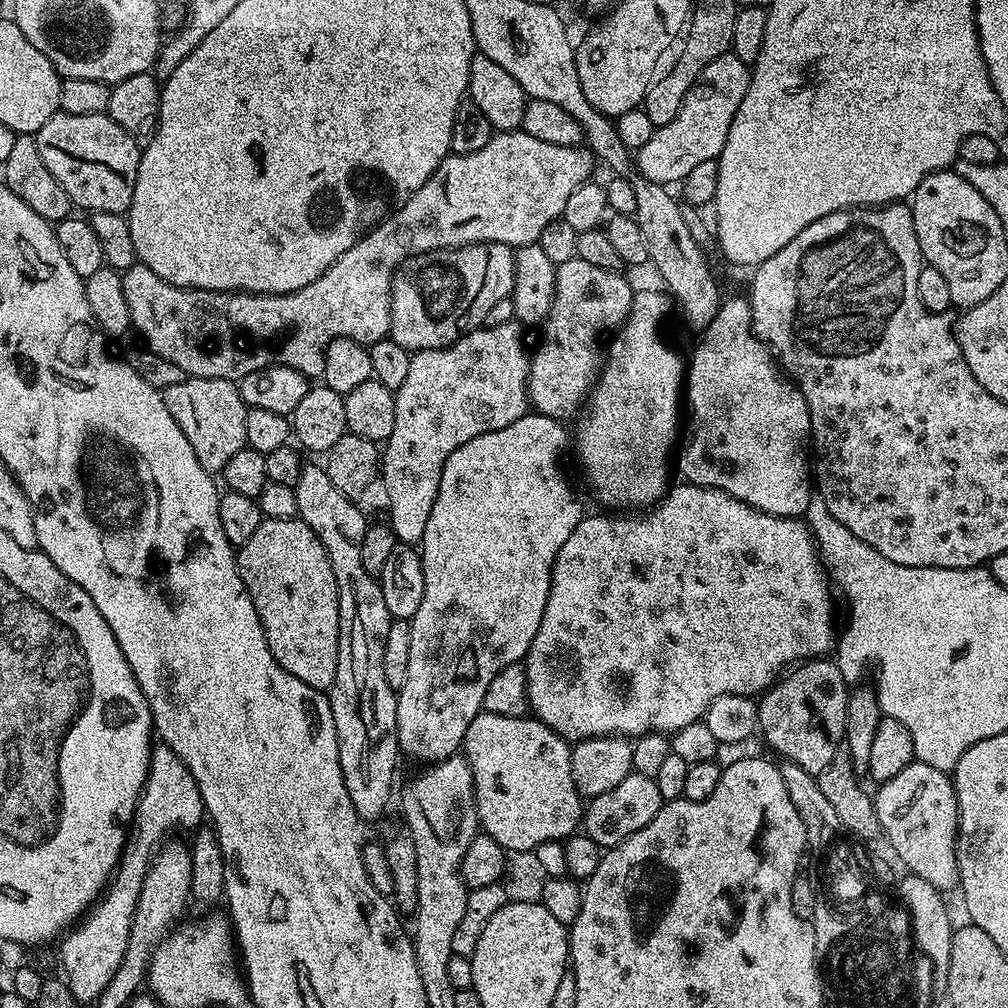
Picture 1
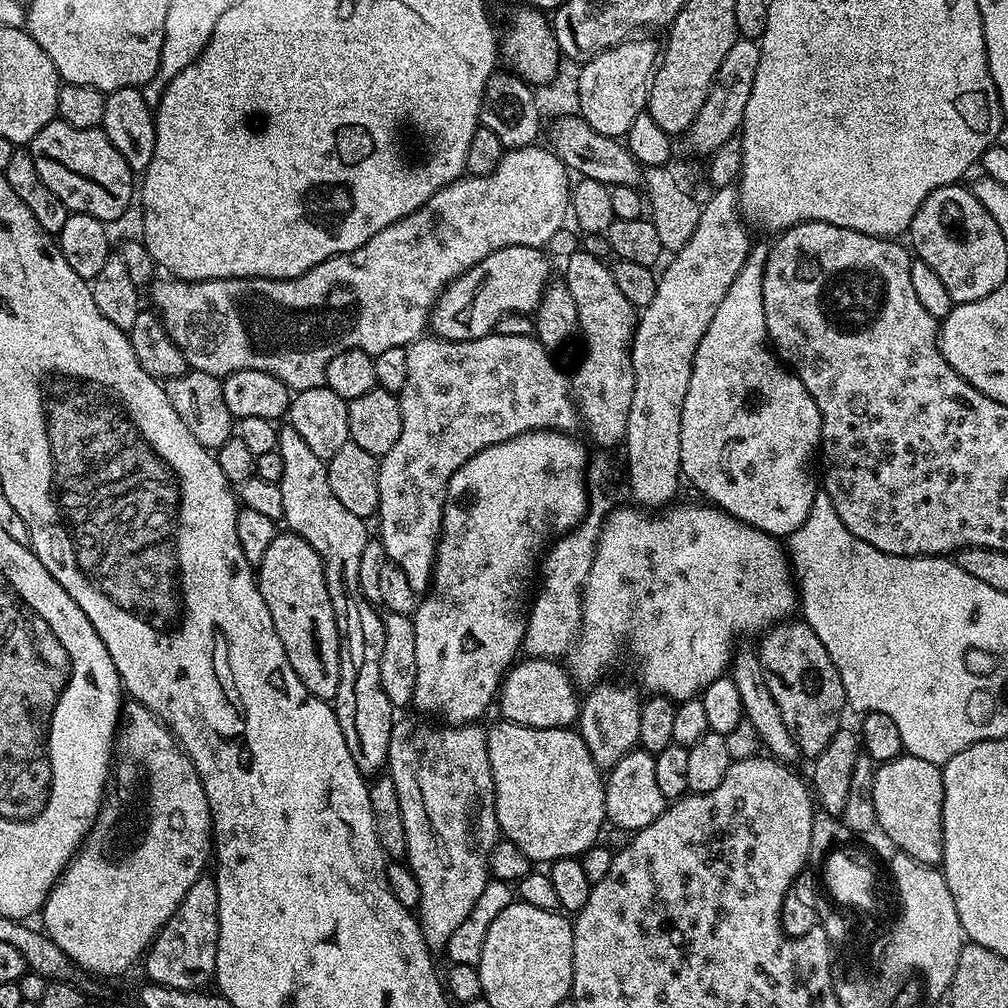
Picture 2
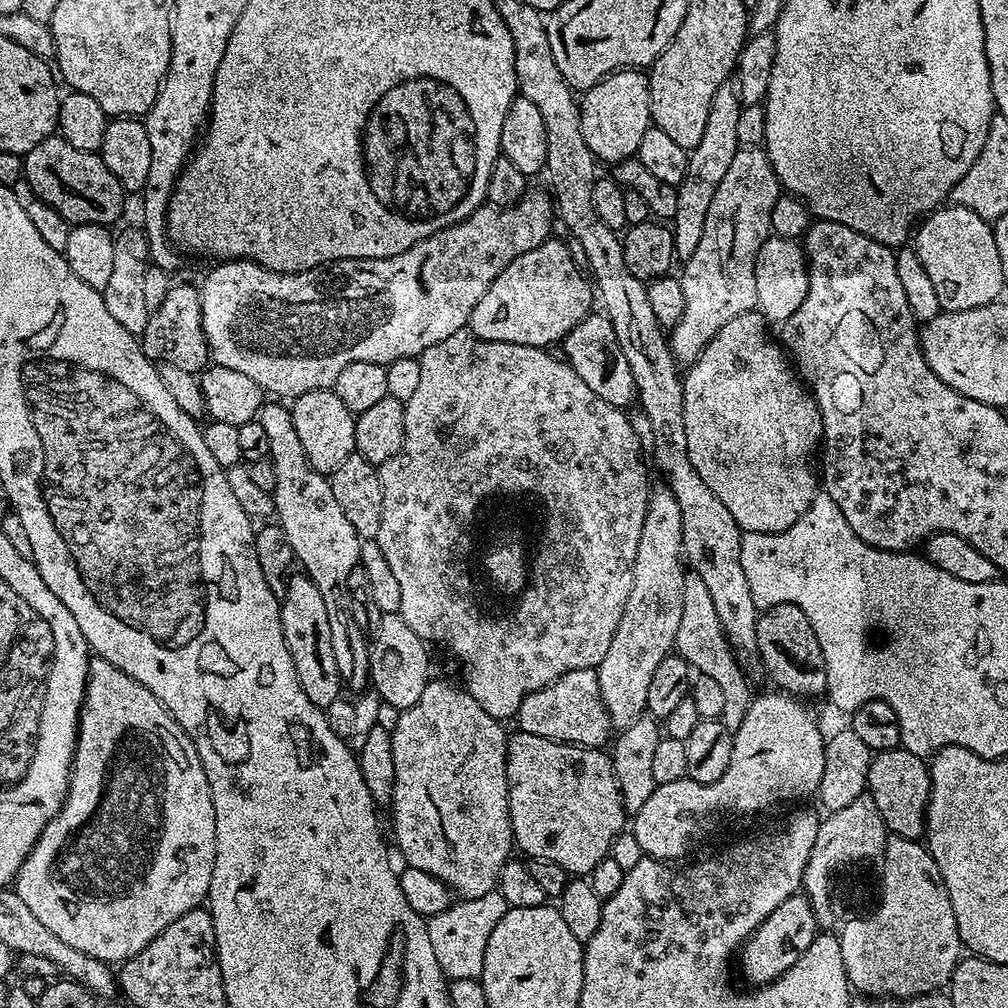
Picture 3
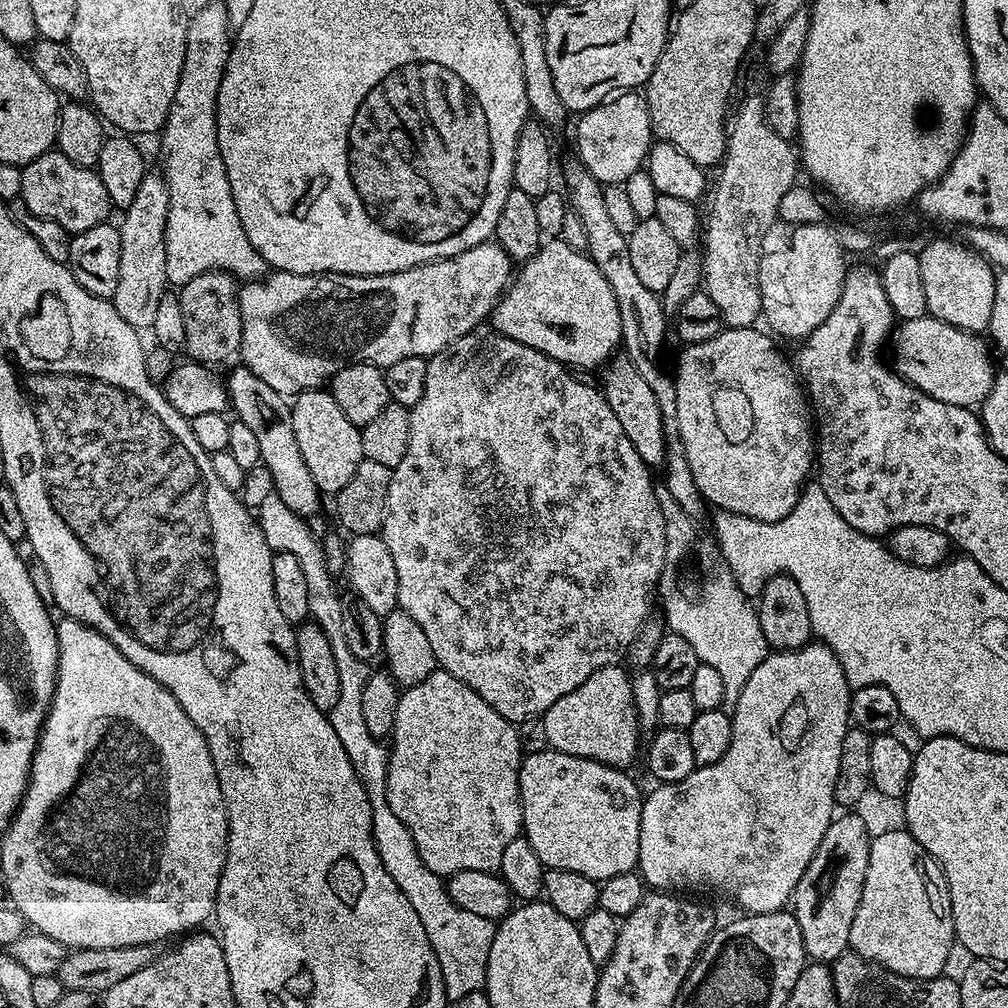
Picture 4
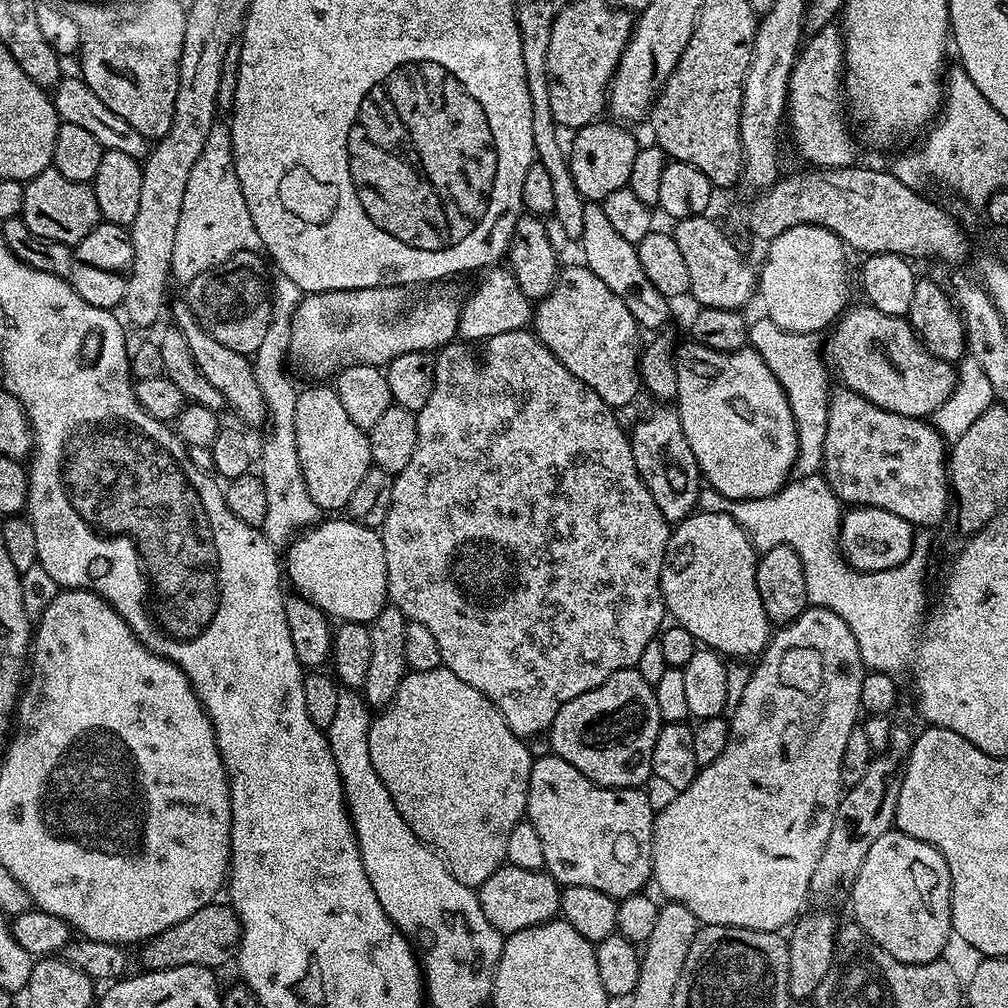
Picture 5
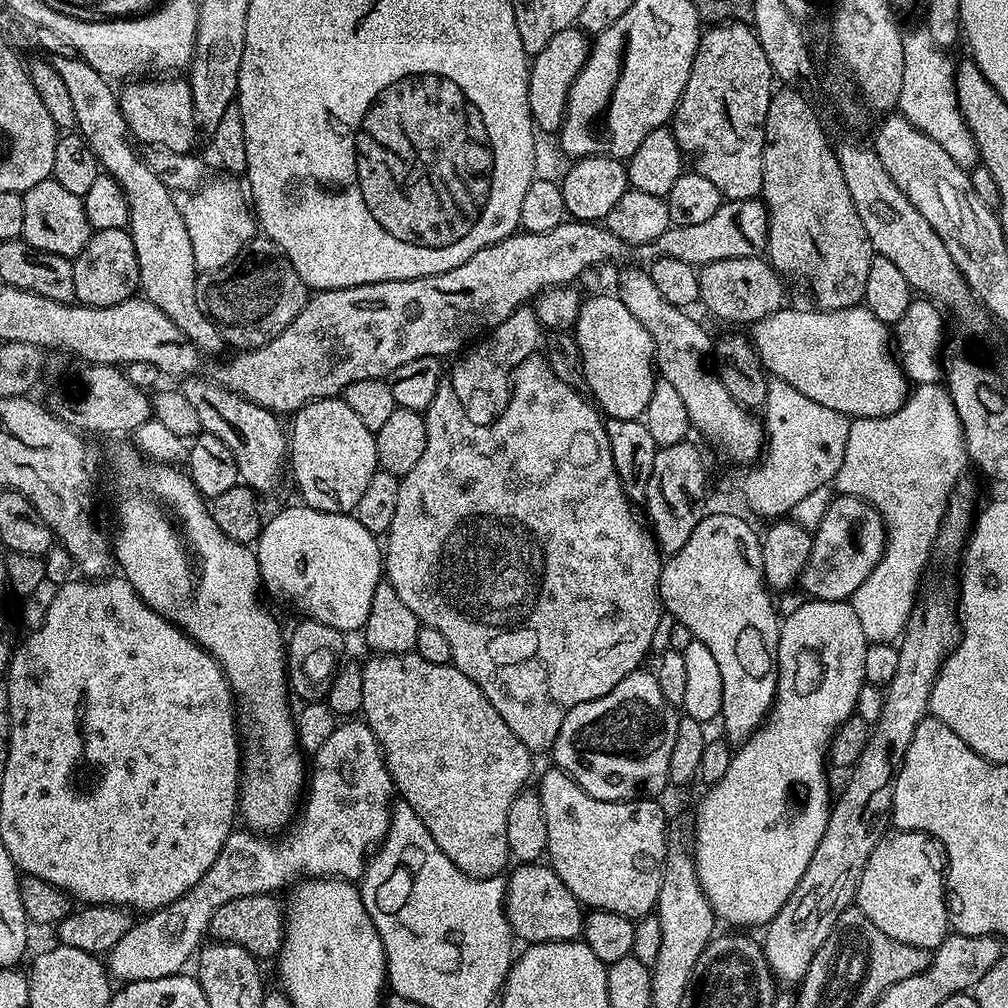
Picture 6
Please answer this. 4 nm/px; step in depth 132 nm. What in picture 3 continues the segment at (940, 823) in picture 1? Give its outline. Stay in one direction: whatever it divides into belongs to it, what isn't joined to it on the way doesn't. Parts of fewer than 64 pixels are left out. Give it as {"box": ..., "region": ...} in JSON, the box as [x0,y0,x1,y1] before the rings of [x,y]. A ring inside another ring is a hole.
{"box":[866,747,932,840],"region":[[[904,747],[878,752],[872,757],[866,792],[873,796],[879,813],[892,836],[920,840],[926,832],[928,795],[932,792],[932,774],[927,759],[910,754]]]}

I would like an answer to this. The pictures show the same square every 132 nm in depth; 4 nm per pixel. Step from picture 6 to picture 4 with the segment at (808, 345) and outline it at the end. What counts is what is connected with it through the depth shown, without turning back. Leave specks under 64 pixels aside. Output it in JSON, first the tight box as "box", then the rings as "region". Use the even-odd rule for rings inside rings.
{"box":[891,316,996,409],"region":[[[933,316],[903,321],[895,329],[891,344],[896,355],[895,371],[906,383],[913,384],[930,398],[938,398],[938,402],[975,409],[984,403],[996,380],[994,360],[992,364],[985,337],[975,332],[964,332]]]}

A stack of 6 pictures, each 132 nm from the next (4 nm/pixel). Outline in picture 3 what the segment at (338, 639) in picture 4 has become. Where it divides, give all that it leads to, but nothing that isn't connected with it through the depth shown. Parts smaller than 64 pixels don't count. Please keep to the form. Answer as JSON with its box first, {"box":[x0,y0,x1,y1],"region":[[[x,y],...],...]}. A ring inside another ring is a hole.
{"box":[426,890,509,981],"region":[[[497,890],[482,894],[482,898],[453,902],[442,914],[427,917],[426,923],[430,934],[430,946],[434,946],[434,958],[442,966],[442,974],[449,981],[458,978],[479,980],[482,966],[486,962],[486,942],[494,934],[494,926],[502,922],[509,909],[506,898]]]}

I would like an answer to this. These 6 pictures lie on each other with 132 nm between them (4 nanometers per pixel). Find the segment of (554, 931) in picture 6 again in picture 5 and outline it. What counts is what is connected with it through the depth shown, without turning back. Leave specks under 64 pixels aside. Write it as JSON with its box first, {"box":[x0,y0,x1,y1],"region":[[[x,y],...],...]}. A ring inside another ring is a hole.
{"box":[478,863,561,934],"region":[[[505,863],[503,868],[494,870],[494,874],[490,874],[490,878],[480,884],[478,895],[482,914],[486,914],[490,926],[494,926],[501,934],[507,934],[557,919],[561,891],[561,885],[547,871],[522,870]]]}

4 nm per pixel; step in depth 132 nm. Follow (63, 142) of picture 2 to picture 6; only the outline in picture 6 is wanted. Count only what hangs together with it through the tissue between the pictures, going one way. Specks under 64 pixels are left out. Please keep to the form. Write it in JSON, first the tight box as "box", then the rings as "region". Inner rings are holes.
{"box":[22,178,93,258],"region":[[[51,178],[38,182],[38,186],[23,193],[26,206],[26,219],[22,221],[23,239],[38,250],[46,250],[50,254],[62,254],[75,258],[84,247],[93,229],[88,224],[84,201],[78,194],[70,194],[63,186]]]}

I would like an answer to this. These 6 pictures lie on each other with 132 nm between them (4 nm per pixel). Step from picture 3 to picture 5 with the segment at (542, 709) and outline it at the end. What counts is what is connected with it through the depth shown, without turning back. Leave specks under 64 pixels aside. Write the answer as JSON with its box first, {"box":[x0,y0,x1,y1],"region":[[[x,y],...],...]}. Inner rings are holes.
{"box":[550,667,661,788],"region":[[[636,667],[623,668],[610,674],[602,686],[560,707],[550,729],[551,751],[598,786],[638,788],[653,779],[654,742],[658,742],[661,723],[655,687]]]}

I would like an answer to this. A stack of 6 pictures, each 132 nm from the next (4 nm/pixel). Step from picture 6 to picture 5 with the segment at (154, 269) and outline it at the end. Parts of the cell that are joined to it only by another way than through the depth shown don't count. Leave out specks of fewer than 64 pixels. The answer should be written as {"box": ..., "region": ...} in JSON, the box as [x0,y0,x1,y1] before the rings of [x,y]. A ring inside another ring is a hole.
{"box":[170,302,268,425],"region":[[[180,302],[173,308],[171,305],[170,316],[171,312],[173,318],[176,319],[173,320],[175,327],[180,329],[180,333],[184,335],[186,342],[190,345],[190,354],[194,354],[194,362],[202,378],[206,378],[206,382],[213,384],[222,393],[225,405],[229,409],[232,407],[232,412],[241,420],[239,421],[241,425],[263,425],[268,419],[268,407],[262,398],[262,386],[258,386],[258,378],[252,369],[251,359],[230,350],[230,346],[218,342],[218,338],[209,334],[208,329],[196,319],[196,315],[193,314],[187,303]]]}

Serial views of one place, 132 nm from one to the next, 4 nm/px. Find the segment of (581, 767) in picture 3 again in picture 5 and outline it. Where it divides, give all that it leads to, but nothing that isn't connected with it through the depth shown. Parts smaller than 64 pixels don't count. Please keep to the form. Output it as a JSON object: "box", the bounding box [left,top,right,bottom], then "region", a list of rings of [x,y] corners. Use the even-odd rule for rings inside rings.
{"box":[526,755,656,902],"region":[[[537,755],[532,761],[526,820],[538,830],[538,838],[542,838],[544,868],[548,875],[561,886],[591,886],[602,890],[602,894],[610,894],[617,902],[645,891],[652,880],[652,839],[656,821],[652,800],[644,793],[645,789],[603,788],[590,782],[586,774],[574,770],[562,757],[547,755]]]}

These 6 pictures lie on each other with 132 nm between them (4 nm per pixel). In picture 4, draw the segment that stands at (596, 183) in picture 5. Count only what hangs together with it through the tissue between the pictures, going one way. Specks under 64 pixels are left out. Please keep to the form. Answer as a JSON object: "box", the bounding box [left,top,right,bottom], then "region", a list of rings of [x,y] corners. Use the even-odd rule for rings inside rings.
{"box":[575,91,654,186],"region":[[[621,91],[583,113],[577,120],[580,121],[576,124],[575,155],[601,186],[623,184],[630,174],[645,167],[654,137],[648,101],[639,91]]]}

